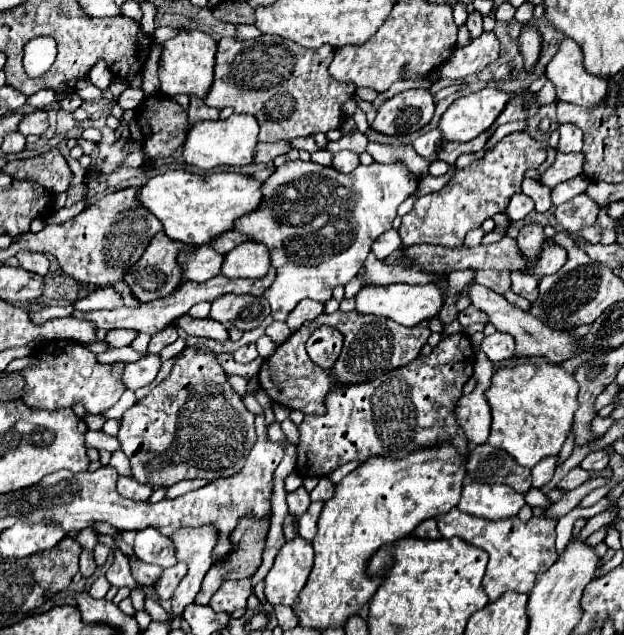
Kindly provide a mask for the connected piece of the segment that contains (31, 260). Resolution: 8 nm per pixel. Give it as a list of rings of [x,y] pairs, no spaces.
[[[19,252],[17,254],[17,260],[19,260],[19,266],[29,270],[29,272],[35,272],[39,276],[45,276],[47,270],[49,270],[49,260],[45,258],[45,254],[31,254],[31,252]]]

